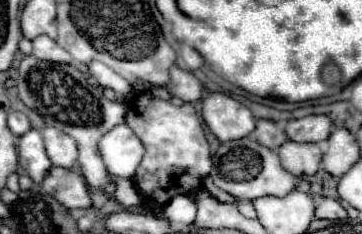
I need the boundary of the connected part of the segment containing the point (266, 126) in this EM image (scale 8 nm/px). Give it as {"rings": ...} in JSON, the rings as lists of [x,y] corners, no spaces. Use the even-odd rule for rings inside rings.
{"rings":[[[260,119],[256,123],[254,135],[256,135],[258,143],[262,143],[264,147],[270,147],[270,149],[278,149],[288,139],[286,133],[274,121],[268,121],[268,119]]]}

